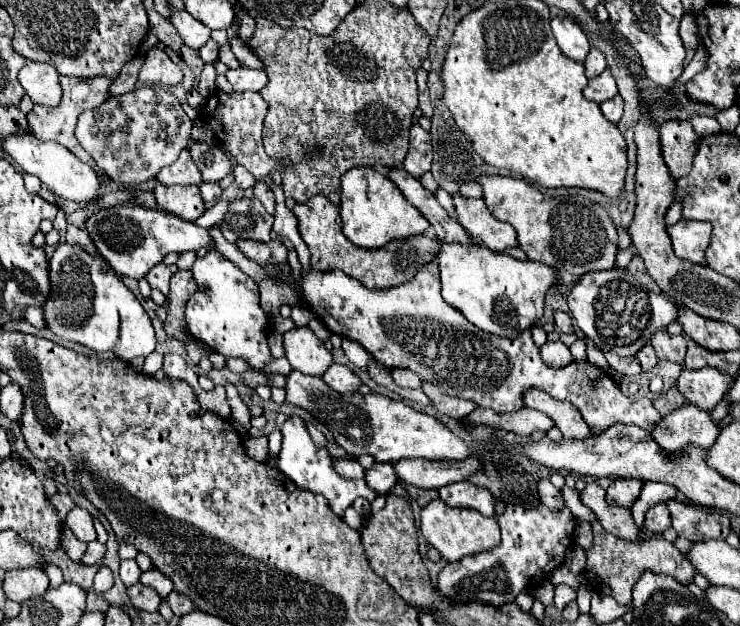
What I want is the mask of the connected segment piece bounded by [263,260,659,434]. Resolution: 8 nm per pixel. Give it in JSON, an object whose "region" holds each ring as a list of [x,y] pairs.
{"region":[[[437,260],[423,266],[411,282],[389,290],[367,290],[341,270],[319,272],[309,268],[301,270],[301,278],[293,276],[289,264],[263,266],[263,270],[271,280],[293,286],[305,306],[333,334],[359,342],[375,362],[389,370],[413,370],[423,382],[441,386],[449,396],[471,400],[495,412],[515,412],[523,408],[523,392],[539,388],[557,400],[575,404],[595,434],[615,422],[635,424],[645,430],[651,430],[651,426],[659,422],[659,412],[653,408],[651,400],[627,398],[613,378],[587,360],[573,360],[563,368],[545,366],[531,340],[531,330],[523,330],[523,334],[511,340],[471,326],[459,310],[443,300]]]}

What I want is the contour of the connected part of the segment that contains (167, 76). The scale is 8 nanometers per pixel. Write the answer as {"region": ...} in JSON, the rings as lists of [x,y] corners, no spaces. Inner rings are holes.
{"region":[[[151,48],[141,66],[139,80],[149,86],[175,86],[183,80],[183,72],[163,50]]]}

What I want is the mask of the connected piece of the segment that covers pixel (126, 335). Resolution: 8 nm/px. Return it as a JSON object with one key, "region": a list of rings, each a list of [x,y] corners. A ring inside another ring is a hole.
{"region":[[[63,242],[51,258],[51,298],[43,306],[49,330],[57,336],[89,346],[95,352],[113,352],[131,362],[155,350],[155,330],[145,308],[121,282],[103,256],[93,256],[81,246]]]}

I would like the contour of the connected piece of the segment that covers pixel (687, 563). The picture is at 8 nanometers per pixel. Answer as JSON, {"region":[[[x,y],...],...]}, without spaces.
{"region":[[[593,522],[593,534],[595,534],[595,544],[591,550],[587,550],[585,576],[591,582],[591,586],[595,586],[595,590],[601,594],[609,594],[611,588],[611,596],[623,606],[631,603],[633,584],[635,580],[639,580],[639,574],[643,574],[643,570],[647,568],[661,574],[671,574],[681,584],[691,584],[693,576],[697,574],[687,554],[683,554],[675,544],[667,542],[663,536],[651,534],[641,542],[627,542],[613,534],[607,534],[599,522]]]}

